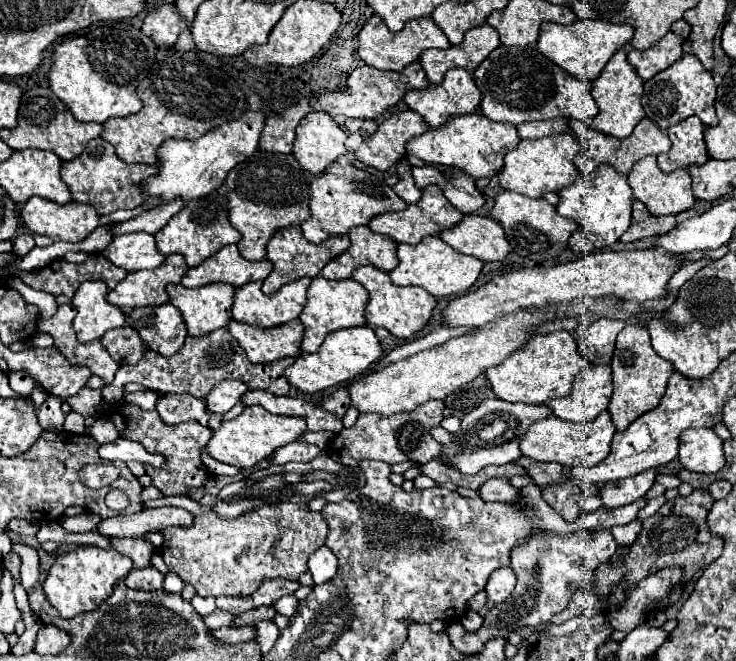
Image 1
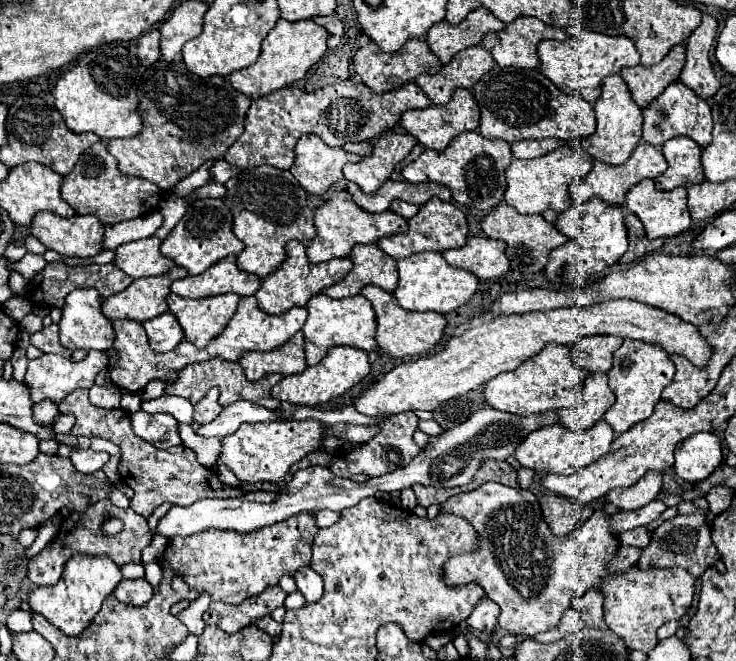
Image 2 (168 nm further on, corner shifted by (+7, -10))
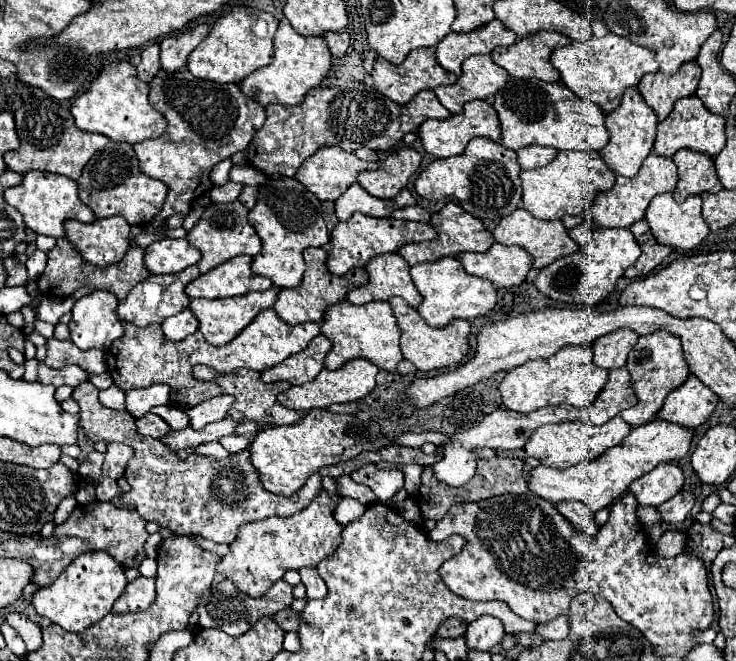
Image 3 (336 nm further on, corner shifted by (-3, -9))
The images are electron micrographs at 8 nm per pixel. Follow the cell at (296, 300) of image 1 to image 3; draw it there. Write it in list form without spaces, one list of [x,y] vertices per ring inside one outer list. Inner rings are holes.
[[[273,309],[263,311],[247,329],[243,329],[231,343],[215,347],[211,345],[201,331],[189,335],[181,341],[169,341],[165,339],[159,325],[147,325],[147,327],[135,327],[133,323],[123,323],[125,335],[117,339],[109,351],[107,351],[107,369],[123,391],[137,389],[137,387],[151,387],[157,383],[169,385],[169,403],[179,407],[195,407],[205,399],[211,399],[215,395],[223,395],[223,389],[215,381],[199,381],[193,377],[195,365],[205,365],[213,369],[217,375],[229,375],[235,369],[247,367],[253,371],[263,373],[265,369],[271,369],[285,361],[287,357],[301,353],[309,341],[321,333],[319,323],[303,323],[299,327],[291,327],[285,323]]]

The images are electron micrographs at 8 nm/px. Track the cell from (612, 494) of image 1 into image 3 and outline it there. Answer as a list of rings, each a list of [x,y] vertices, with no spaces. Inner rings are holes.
[[[659,463],[651,473],[635,479],[629,491],[637,497],[639,505],[659,507],[683,487],[683,471],[675,463]]]

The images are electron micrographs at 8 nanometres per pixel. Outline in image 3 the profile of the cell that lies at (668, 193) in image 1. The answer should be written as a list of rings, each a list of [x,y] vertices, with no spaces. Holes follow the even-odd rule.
[[[671,193],[657,195],[651,201],[651,207],[647,209],[645,219],[647,219],[657,243],[669,245],[673,249],[683,249],[683,251],[697,249],[701,245],[701,241],[709,235],[709,227],[701,217],[701,197],[699,195],[691,195],[691,199],[687,199],[685,203],[677,203]]]

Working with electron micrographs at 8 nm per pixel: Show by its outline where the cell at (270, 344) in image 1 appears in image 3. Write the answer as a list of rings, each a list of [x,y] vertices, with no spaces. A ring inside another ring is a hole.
[[[317,335],[311,341],[311,347],[307,347],[307,351],[293,355],[293,359],[285,359],[279,367],[273,367],[271,371],[263,371],[261,379],[265,383],[277,383],[277,381],[289,381],[291,385],[309,383],[323,369],[325,355],[331,351],[331,347],[333,343],[325,335]]]

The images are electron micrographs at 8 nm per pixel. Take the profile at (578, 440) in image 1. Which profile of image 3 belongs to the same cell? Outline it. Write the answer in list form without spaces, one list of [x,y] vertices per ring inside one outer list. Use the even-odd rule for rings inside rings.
[[[619,415],[605,425],[593,425],[589,421],[563,421],[557,425],[543,425],[531,435],[529,443],[525,445],[525,453],[529,457],[539,459],[543,465],[563,469],[563,467],[571,467],[583,461],[597,459],[607,449],[619,445],[629,435],[629,431],[631,431],[631,425],[625,423]]]

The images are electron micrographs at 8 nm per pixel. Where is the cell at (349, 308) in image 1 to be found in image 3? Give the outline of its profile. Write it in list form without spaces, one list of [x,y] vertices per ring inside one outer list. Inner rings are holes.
[[[385,301],[367,303],[365,307],[355,307],[353,303],[337,303],[335,307],[327,309],[327,319],[321,323],[321,333],[333,343],[333,351],[325,357],[325,367],[331,371],[339,369],[343,363],[347,363],[347,359],[361,357],[375,363],[383,371],[395,373],[399,361],[403,361],[403,353],[399,349],[401,329],[391,311],[391,305]]]

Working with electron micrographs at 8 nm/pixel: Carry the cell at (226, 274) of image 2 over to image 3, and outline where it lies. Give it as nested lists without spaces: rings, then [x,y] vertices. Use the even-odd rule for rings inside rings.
[[[239,255],[225,261],[223,265],[203,273],[197,281],[191,281],[185,287],[185,293],[191,299],[219,299],[219,297],[237,297],[251,291],[267,291],[273,283],[251,271],[253,257]]]

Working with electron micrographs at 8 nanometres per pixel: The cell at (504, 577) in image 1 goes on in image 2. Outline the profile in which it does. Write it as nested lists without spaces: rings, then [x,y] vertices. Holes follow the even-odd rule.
[[[483,596],[479,600],[479,604],[475,606],[475,610],[471,612],[471,616],[467,618],[469,626],[475,630],[485,630],[485,632],[493,632],[495,624],[497,624],[497,616],[499,616],[499,608],[497,604],[489,598]]]

